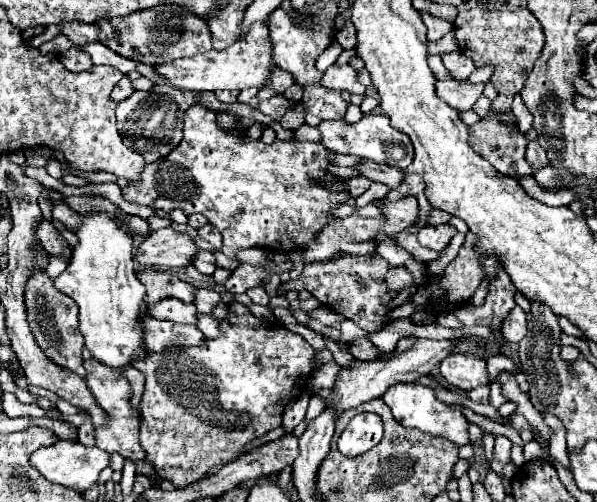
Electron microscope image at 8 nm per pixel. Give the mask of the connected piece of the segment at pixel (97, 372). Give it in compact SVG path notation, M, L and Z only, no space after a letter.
M88 359L84 361L86 367L86 385L92 391L92 395L96 397L98 405L110 415L112 423L108 423L108 427L102 427L100 431L96 431L96 445L108 453L120 453L124 459L132 459L132 461L142 461L144 449L140 447L138 441L138 415L136 409L132 409L130 405L130 389L126 387L126 379L120 375L120 379L116 379L116 375L112 375L112 371L108 371L108 367L104 367L102 363L96 363L96 359Z

